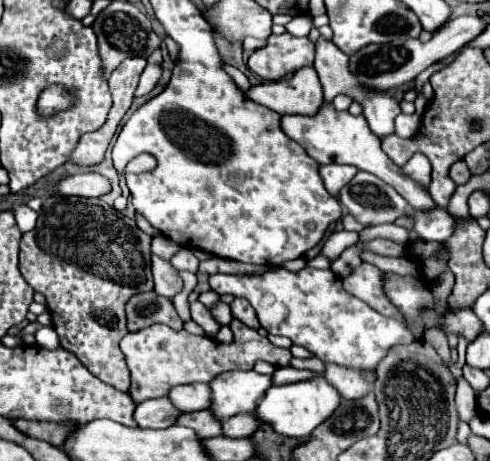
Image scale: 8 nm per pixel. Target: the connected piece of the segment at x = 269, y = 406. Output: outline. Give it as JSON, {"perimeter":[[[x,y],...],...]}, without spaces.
{"perimeter":[[[314,378],[304,380],[300,384],[286,384],[286,386],[270,386],[264,394],[264,398],[258,402],[254,416],[270,424],[274,432],[288,436],[288,438],[306,438],[312,434],[312,430],[324,422],[340,404],[338,392],[326,382],[326,378]]]}

